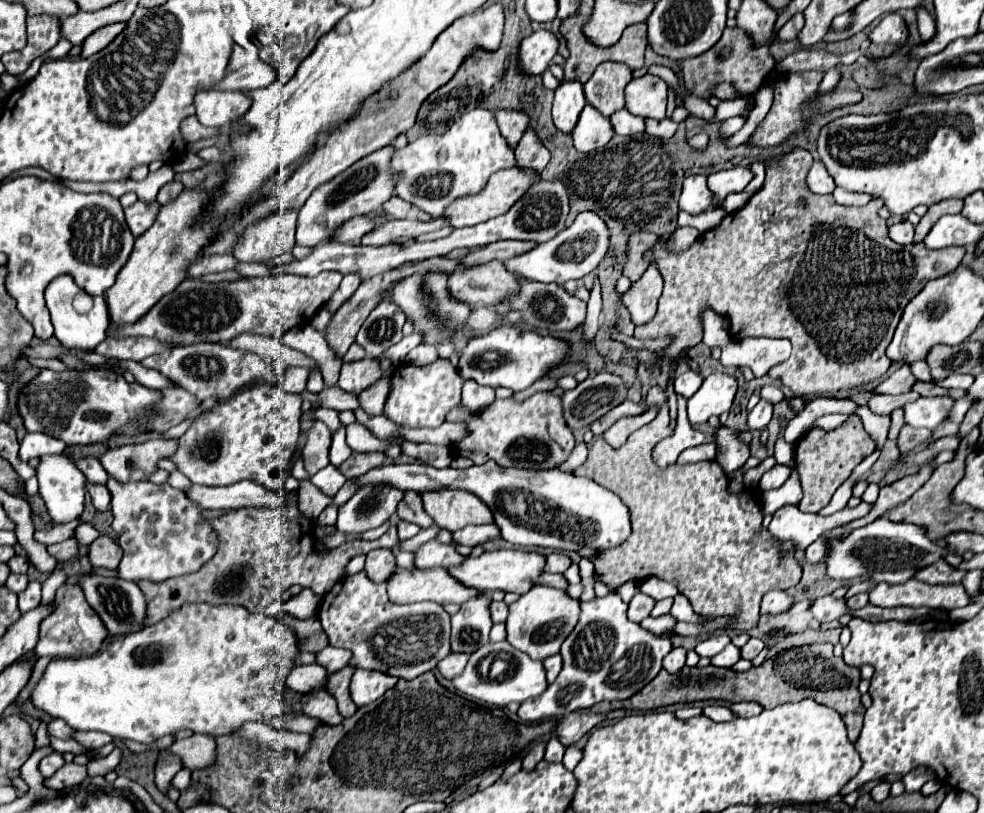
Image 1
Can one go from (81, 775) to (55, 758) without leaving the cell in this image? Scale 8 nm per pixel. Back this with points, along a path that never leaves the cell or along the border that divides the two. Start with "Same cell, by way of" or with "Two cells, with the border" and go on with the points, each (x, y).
Two cells, with the border (43, 780), (49, 779), (65, 763)

